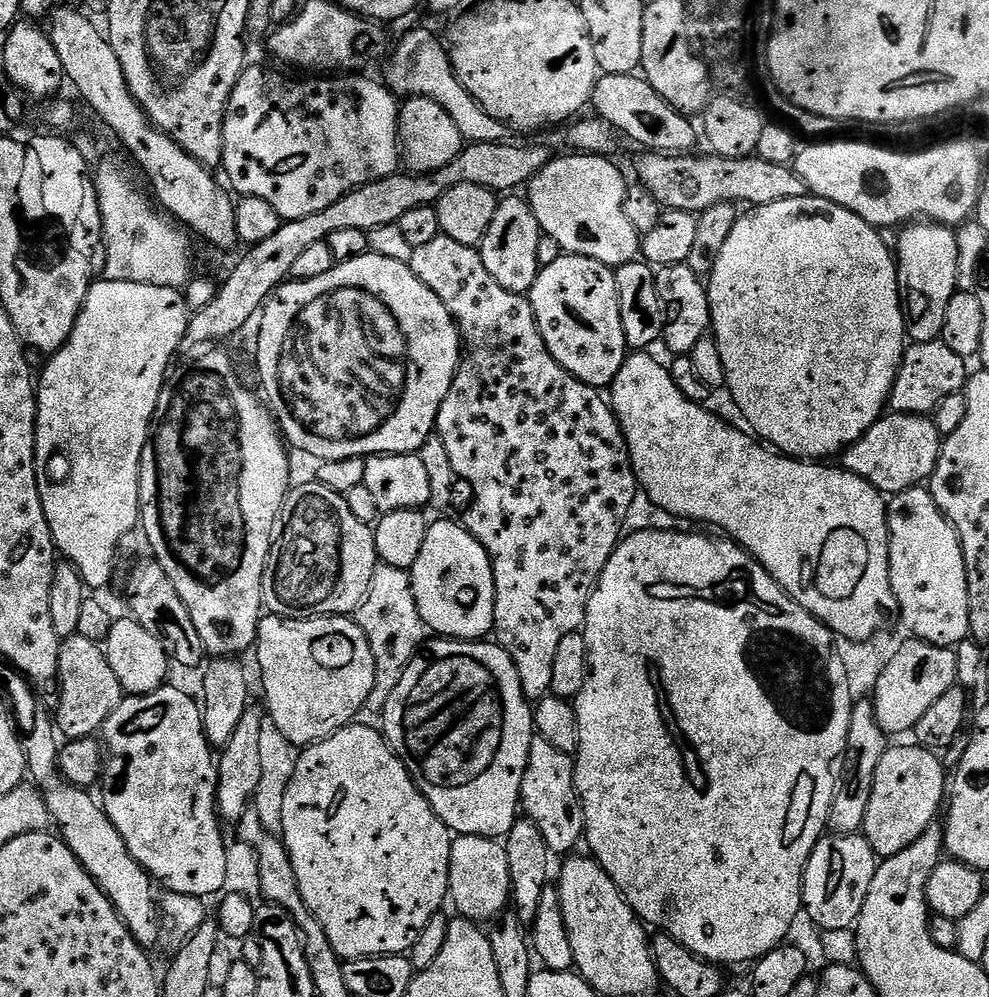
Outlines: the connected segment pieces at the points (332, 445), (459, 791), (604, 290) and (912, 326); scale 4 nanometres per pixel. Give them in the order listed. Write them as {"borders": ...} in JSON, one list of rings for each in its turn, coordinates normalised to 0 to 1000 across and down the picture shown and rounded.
{"borders":[[[[373,251],[366,259],[343,262],[322,279],[292,280],[275,294],[262,314],[261,325],[262,321],[263,334],[259,337],[259,373],[263,376],[264,389],[262,392],[269,402],[271,412],[279,418],[288,442],[296,450],[299,448],[301,452],[316,457],[320,463],[374,457],[412,457],[424,454],[428,445],[439,436],[443,411],[451,395],[455,395],[455,387],[459,383],[461,372],[465,370],[467,342],[455,311],[447,307],[443,295],[439,295],[435,287],[431,287],[418,275],[416,264],[407,265]]],[[[434,641],[415,664],[415,668],[411,668],[411,676],[406,676],[402,688],[398,688],[394,696],[394,704],[390,704],[386,715],[386,721],[388,721],[386,733],[388,741],[402,756],[402,760],[411,768],[411,772],[417,778],[417,783],[421,785],[423,792],[431,800],[431,804],[435,804],[439,816],[447,820],[447,824],[457,836],[461,839],[490,839],[499,843],[514,838],[514,834],[520,828],[528,810],[526,793],[528,792],[528,780],[532,776],[532,764],[536,760],[536,748],[540,741],[540,710],[530,699],[528,684],[524,680],[524,672],[516,656],[506,645],[493,645],[489,642]]],[[[569,255],[562,263],[547,268],[536,300],[544,331],[558,358],[590,385],[604,391],[614,390],[636,352],[629,331],[622,272],[601,259]]],[[[922,223],[911,233],[914,234],[910,237],[910,253],[908,249],[908,272],[912,278],[912,304],[916,310],[916,337],[925,344],[940,344],[953,338],[957,311],[972,288],[971,241],[960,226],[945,223]]]]}

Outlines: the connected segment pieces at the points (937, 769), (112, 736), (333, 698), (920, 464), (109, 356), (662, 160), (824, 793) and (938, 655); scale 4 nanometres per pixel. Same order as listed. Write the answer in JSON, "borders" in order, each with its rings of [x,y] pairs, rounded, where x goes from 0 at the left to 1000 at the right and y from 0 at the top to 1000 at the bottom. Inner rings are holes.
{"borders":[[[[921,748],[922,750],[899,749],[896,756],[892,756],[892,764],[888,764],[888,772],[884,772],[884,792],[880,796],[880,808],[876,808],[876,824],[872,831],[874,842],[880,845],[887,860],[903,859],[908,853],[916,853],[920,845],[928,845],[932,837],[942,826],[947,825],[952,811],[957,806],[957,778],[954,782],[954,770],[957,766],[950,762],[941,750]]],[[[173,688],[147,698],[126,697],[104,728],[103,746],[107,751],[103,809],[111,824],[115,824],[119,837],[123,837],[134,861],[159,888],[167,887],[170,895],[203,901],[211,901],[217,895],[225,896],[231,847],[218,813],[222,775],[206,735],[203,707],[199,703],[197,706],[184,691]]],[[[271,616],[263,623],[257,647],[265,667],[270,721],[300,748],[320,746],[352,729],[364,713],[369,713],[374,692],[380,690],[374,644],[359,621],[352,618],[292,622]]],[[[902,413],[891,417],[867,445],[861,445],[852,454],[851,468],[854,473],[862,473],[880,483],[892,495],[915,493],[941,482],[948,467],[951,444],[945,420]]],[[[106,279],[98,280],[92,287],[91,291],[87,295],[87,303],[83,307],[83,311],[79,315],[79,323],[75,323],[75,331],[71,335],[71,339],[63,346],[60,351],[52,354],[48,358],[49,366],[44,369],[44,374],[39,374],[38,388],[36,391],[36,482],[38,483],[38,495],[42,499],[42,512],[47,516],[47,524],[51,528],[51,536],[53,537],[53,543],[57,546],[57,553],[68,565],[75,567],[79,572],[79,576],[83,580],[86,591],[93,592],[93,590],[105,590],[113,582],[113,572],[115,570],[115,564],[117,562],[117,552],[120,550],[121,545],[132,536],[133,533],[139,533],[142,526],[142,464],[144,463],[144,451],[148,447],[150,442],[150,433],[154,430],[154,416],[156,411],[160,407],[160,399],[164,395],[166,390],[166,382],[170,379],[170,374],[175,368],[176,360],[174,356],[182,349],[182,344],[187,344],[190,336],[190,322],[192,320],[192,310],[187,294],[181,289],[169,289],[168,287],[158,287],[145,285],[144,283],[133,282],[113,282]]],[[[658,150],[650,153],[643,173],[647,176],[646,184],[672,210],[681,213],[703,213],[710,215],[720,207],[727,205],[742,205],[745,207],[767,207],[779,203],[795,203],[795,199],[811,199],[818,196],[815,183],[806,175],[804,168],[783,166],[779,162],[767,158],[757,158],[755,160],[743,160],[742,158],[730,158],[723,154],[716,156],[704,156],[705,154],[672,154]]],[[[655,530],[652,534],[643,534],[640,538],[632,537],[619,554],[618,560],[607,577],[607,583],[599,594],[595,605],[595,611],[590,617],[590,643],[595,649],[595,679],[590,685],[590,691],[581,699],[580,709],[584,720],[584,748],[580,755],[582,763],[582,795],[586,797],[586,803],[590,809],[590,843],[595,847],[594,854],[598,856],[604,867],[617,877],[617,881],[625,889],[625,893],[631,899],[631,904],[643,914],[644,919],[652,928],[664,927],[664,932],[670,933],[674,938],[690,949],[694,949],[704,959],[712,963],[719,963],[725,969],[732,967],[752,967],[763,965],[782,951],[790,950],[805,923],[805,918],[810,918],[813,906],[813,871],[817,867],[819,857],[823,849],[834,838],[837,830],[837,817],[841,811],[841,801],[845,795],[847,785],[846,775],[841,775],[841,769],[846,769],[847,763],[854,757],[857,749],[857,737],[859,736],[859,724],[861,723],[861,707],[863,705],[859,696],[859,684],[855,684],[855,668],[851,668],[849,651],[846,639],[823,616],[808,609],[793,595],[793,591],[783,584],[775,571],[765,562],[756,557],[747,546],[736,540],[719,542],[716,538],[703,538],[700,534],[666,534],[663,530]]],[[[925,640],[915,641],[908,656],[904,656],[896,672],[892,672],[892,680],[888,680],[884,695],[888,728],[892,728],[895,736],[902,740],[909,734],[921,735],[928,720],[932,720],[932,716],[936,716],[936,712],[940,712],[940,708],[944,708],[944,704],[957,696],[957,692],[968,689],[968,686],[967,655],[963,650],[938,646]]]]}

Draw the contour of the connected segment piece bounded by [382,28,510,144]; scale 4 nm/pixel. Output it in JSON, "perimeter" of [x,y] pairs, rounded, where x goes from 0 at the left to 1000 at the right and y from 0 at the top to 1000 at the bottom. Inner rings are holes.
{"perimeter":[[[421,28],[418,32],[411,33],[401,44],[399,41],[391,57],[391,64],[392,69],[389,70],[388,76],[386,75],[386,80],[393,92],[404,98],[426,96],[441,100],[443,106],[447,106],[455,114],[455,118],[459,118],[465,135],[473,144],[504,144],[515,139],[514,125],[491,114],[491,110],[481,101],[479,94],[475,94],[471,86],[467,86],[460,70],[457,69],[457,57],[450,41],[448,44],[439,33],[432,32],[429,28]]]}

